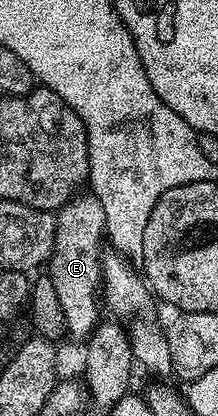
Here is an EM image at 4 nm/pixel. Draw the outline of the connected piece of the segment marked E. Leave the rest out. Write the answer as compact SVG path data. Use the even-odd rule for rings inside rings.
M82 194L71 198L64 207L57 209L56 215L54 252L48 261L48 275L52 286L56 286L60 310L64 310L67 333L85 341L100 323L98 304L100 308L102 258L106 235L104 206L100 206L93 194Z

